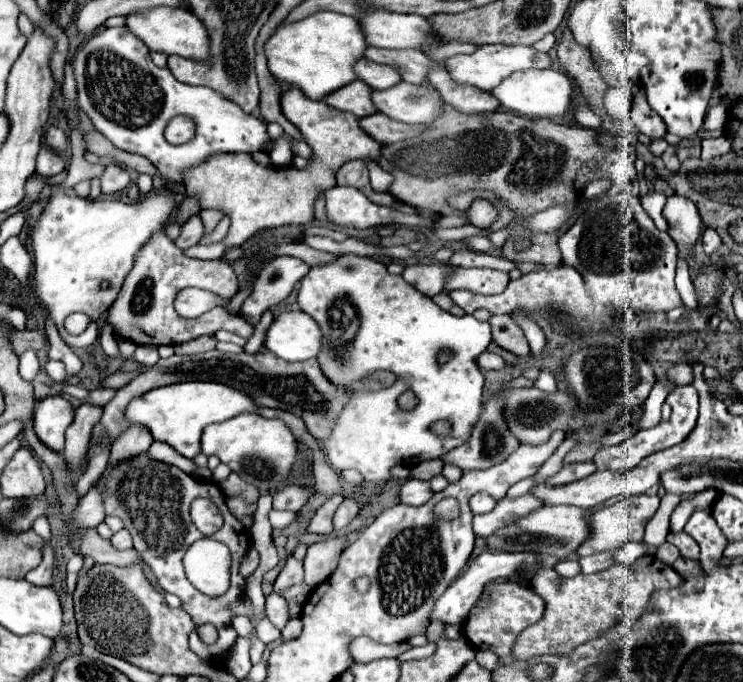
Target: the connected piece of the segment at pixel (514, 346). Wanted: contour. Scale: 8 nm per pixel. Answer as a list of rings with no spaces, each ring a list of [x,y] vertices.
[[[493,315],[489,319],[493,330],[493,342],[501,346],[503,350],[515,354],[515,356],[529,356],[527,338],[523,336],[521,328],[515,324],[509,315]]]

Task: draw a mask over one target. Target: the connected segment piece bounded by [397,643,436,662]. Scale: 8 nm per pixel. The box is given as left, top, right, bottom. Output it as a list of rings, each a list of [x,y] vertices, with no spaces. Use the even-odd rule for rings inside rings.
[[[428,643],[427,645],[422,647],[412,647],[408,651],[399,655],[397,659],[400,662],[421,659],[431,656],[435,651],[436,651],[436,645],[433,643]]]

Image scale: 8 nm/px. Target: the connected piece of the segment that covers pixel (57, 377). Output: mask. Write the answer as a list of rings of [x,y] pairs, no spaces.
[[[48,360],[45,362],[45,372],[49,374],[53,382],[67,382],[69,378],[65,372],[65,365],[61,361]]]

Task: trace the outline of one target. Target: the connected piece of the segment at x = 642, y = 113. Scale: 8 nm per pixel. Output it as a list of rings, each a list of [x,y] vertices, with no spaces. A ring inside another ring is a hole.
[[[631,84],[631,96],[633,96],[633,112],[631,112],[631,120],[637,128],[637,132],[645,134],[647,138],[655,140],[661,138],[667,130],[665,124],[661,122],[661,118],[657,118],[657,112],[651,110],[651,106],[645,102],[645,92],[641,86]]]

